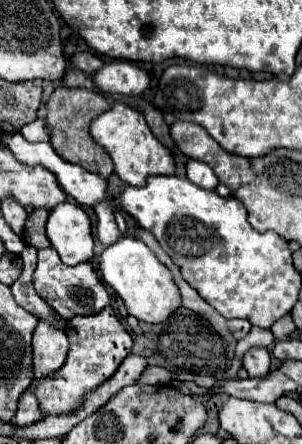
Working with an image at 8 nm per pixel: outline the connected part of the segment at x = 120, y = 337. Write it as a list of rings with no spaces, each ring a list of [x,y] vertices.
[[[112,307],[102,309],[100,315],[72,317],[66,323],[66,335],[70,341],[66,363],[52,375],[38,379],[34,387],[34,395],[38,399],[42,417],[76,413],[84,403],[84,393],[98,389],[104,381],[108,381],[132,351],[132,337],[118,321]]]

